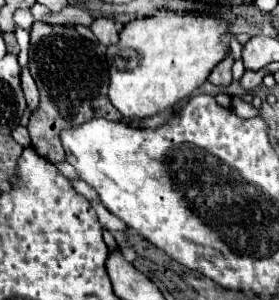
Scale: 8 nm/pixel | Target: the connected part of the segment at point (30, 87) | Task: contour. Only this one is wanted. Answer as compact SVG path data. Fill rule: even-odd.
M22 68L20 80L22 80L22 90L24 90L24 96L26 96L26 102L28 102L28 110L26 110L24 118L22 118L22 124L26 124L30 112L34 110L34 106L38 106L38 88L36 88L36 82L34 82L34 78L30 76L28 68Z

